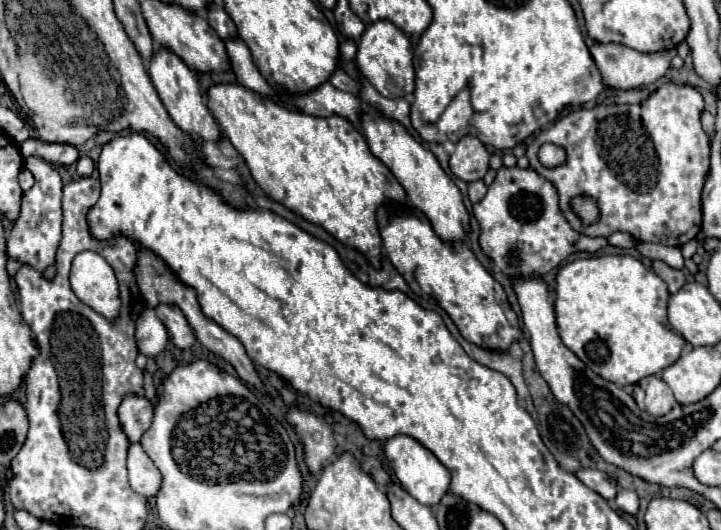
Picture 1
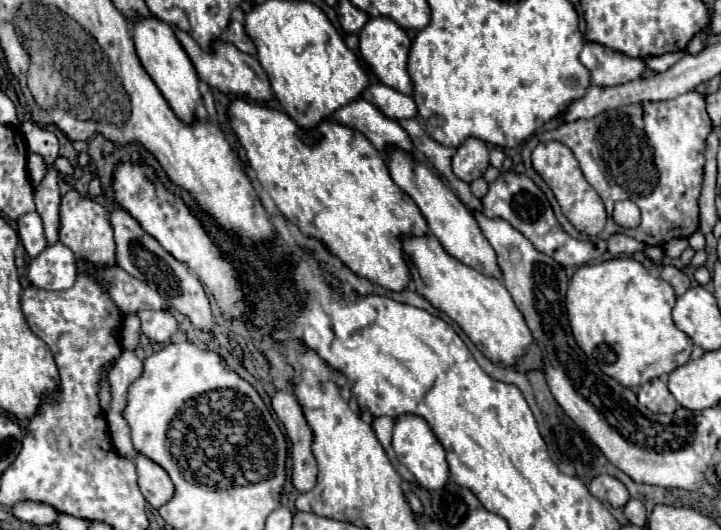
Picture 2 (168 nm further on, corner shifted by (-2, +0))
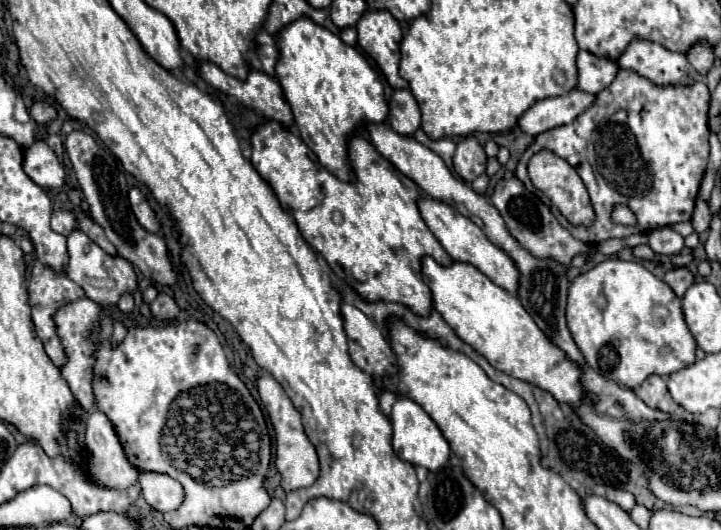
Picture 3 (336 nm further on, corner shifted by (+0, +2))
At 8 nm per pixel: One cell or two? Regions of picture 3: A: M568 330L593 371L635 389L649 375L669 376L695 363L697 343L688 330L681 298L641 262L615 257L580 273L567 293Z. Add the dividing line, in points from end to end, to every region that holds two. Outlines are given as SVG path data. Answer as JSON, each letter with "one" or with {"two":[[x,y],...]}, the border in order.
{"A":"one"}

